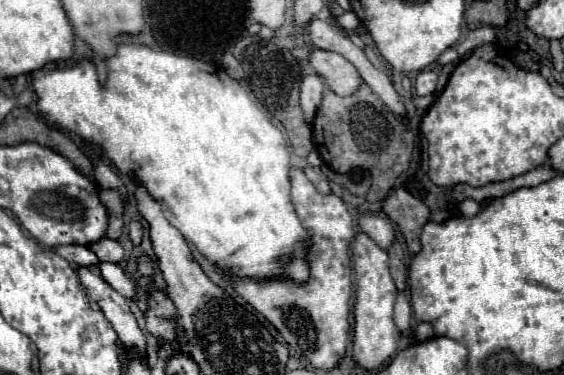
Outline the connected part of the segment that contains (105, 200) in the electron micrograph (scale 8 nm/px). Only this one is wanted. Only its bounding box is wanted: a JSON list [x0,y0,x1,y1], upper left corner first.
[99,191,123,239]

